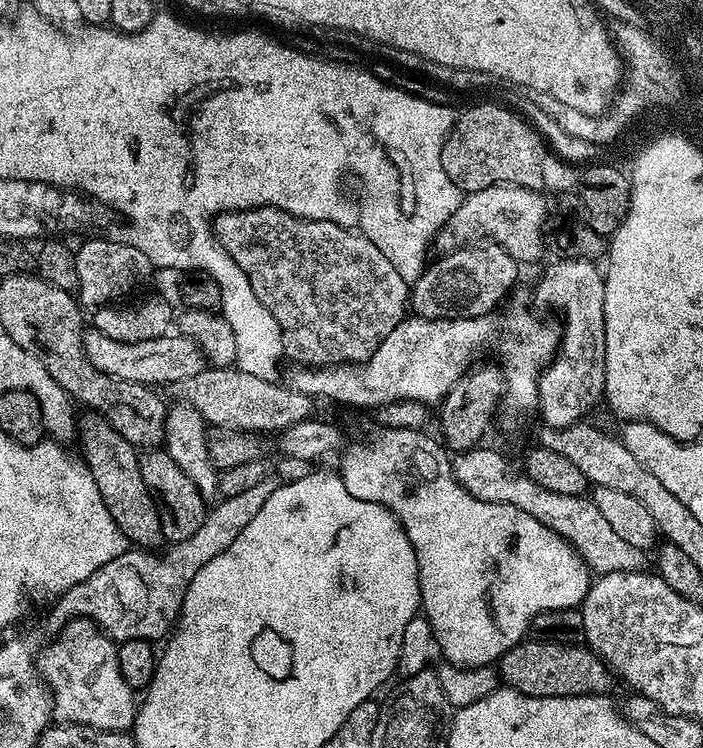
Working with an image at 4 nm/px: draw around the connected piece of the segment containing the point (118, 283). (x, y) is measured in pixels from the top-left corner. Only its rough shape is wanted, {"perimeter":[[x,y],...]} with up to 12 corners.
{"perimeter":[[123,239],[75,249],[85,309],[123,301],[154,265]]}

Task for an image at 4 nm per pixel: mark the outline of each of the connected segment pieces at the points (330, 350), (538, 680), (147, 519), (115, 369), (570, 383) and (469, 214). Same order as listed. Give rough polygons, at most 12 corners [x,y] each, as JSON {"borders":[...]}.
{"borders":[[[276,207],[212,229],[293,365],[362,364],[410,285],[353,229]],[[521,640],[499,679],[532,696],[603,696],[608,665],[583,643]],[[77,419],[83,463],[110,518],[144,550],[164,531],[138,449],[108,419]],[[84,333],[90,362],[111,380],[178,386],[206,366],[190,338],[117,342]],[[560,258],[536,300],[564,315],[538,416],[581,423],[606,382],[604,276]],[[513,184],[467,193],[435,251],[485,240],[521,265],[544,252],[548,204]]]}

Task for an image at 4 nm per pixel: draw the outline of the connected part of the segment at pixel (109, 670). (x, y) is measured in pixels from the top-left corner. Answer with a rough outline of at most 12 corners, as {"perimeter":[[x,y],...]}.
{"perimeter":[[87,618],[39,649],[53,717],[128,732],[138,696]]}

